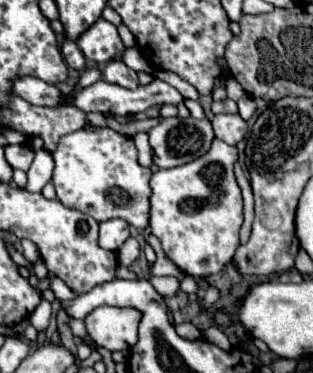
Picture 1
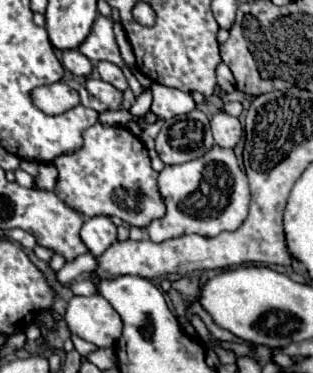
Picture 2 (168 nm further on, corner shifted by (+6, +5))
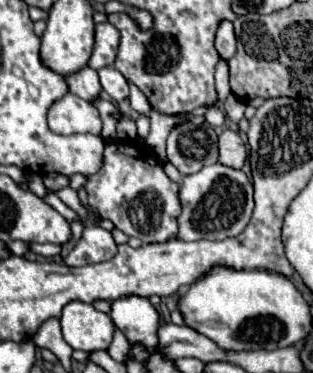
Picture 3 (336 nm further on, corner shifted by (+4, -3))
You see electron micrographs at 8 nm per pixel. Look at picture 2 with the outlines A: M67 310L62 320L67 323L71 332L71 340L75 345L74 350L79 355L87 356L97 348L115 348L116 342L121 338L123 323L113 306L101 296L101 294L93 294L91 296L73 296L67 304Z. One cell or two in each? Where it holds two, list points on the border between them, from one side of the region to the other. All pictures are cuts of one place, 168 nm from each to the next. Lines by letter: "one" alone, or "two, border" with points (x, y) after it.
A: two, border (72, 335), (78, 335), (97, 347)

